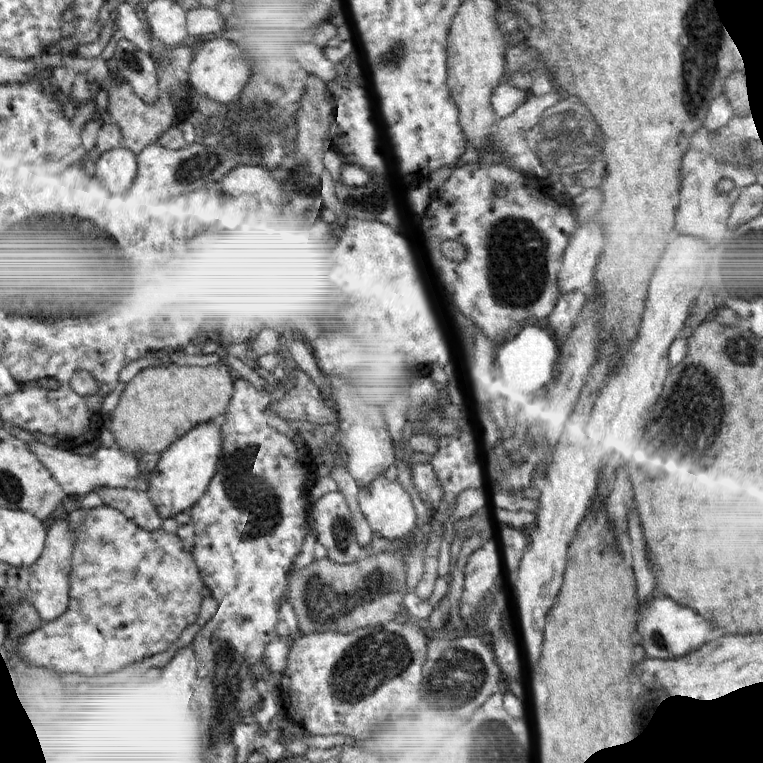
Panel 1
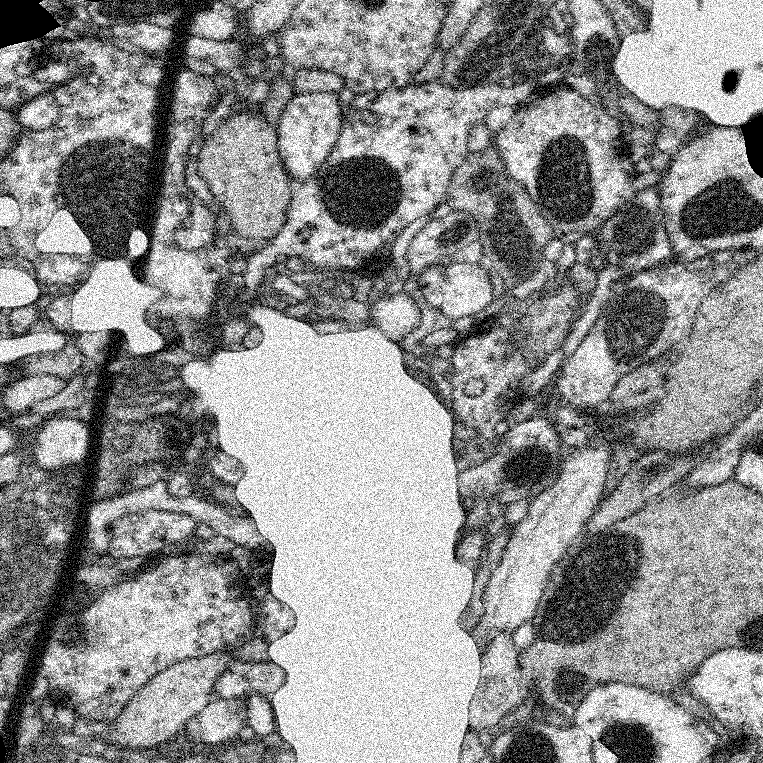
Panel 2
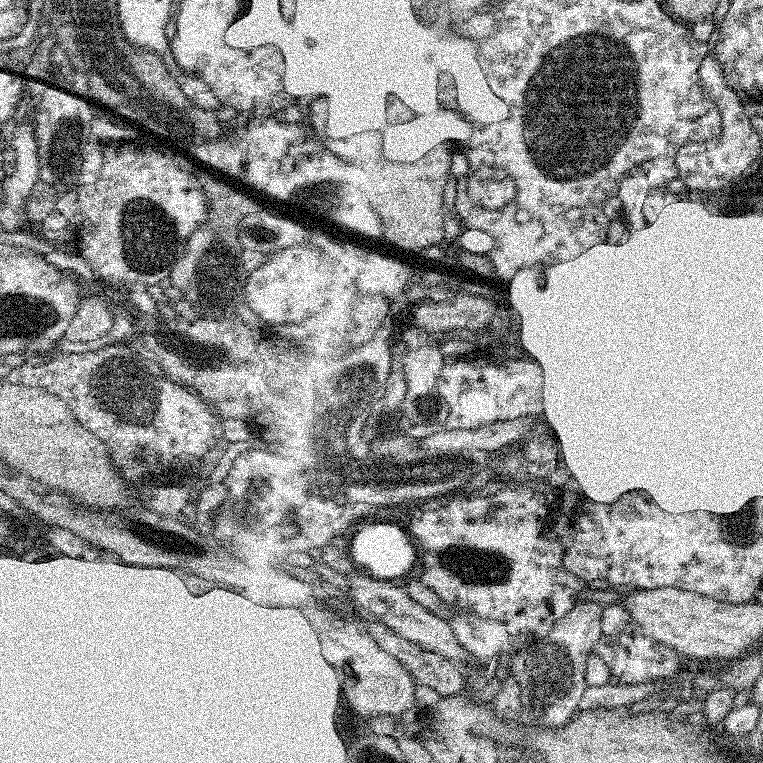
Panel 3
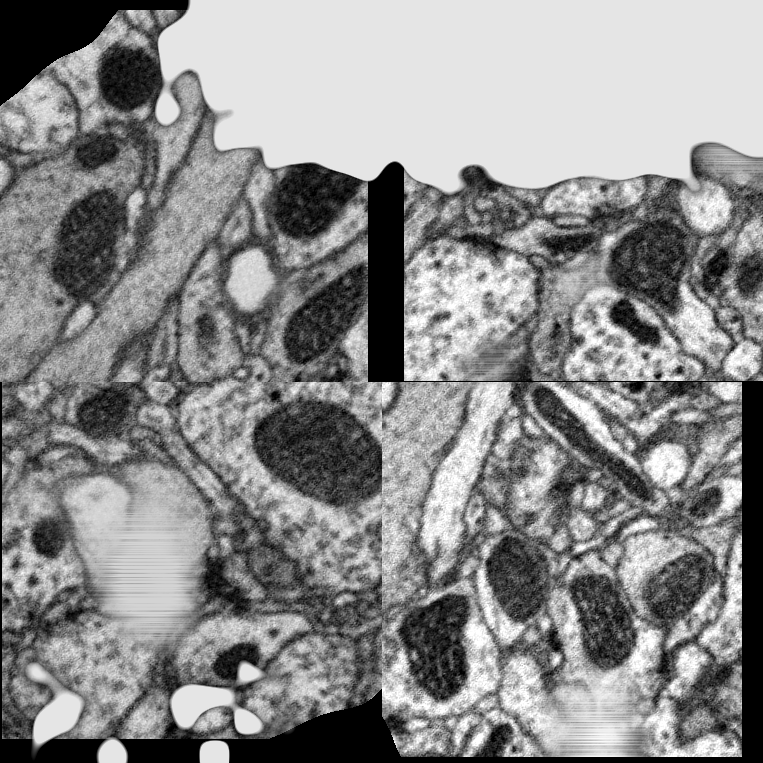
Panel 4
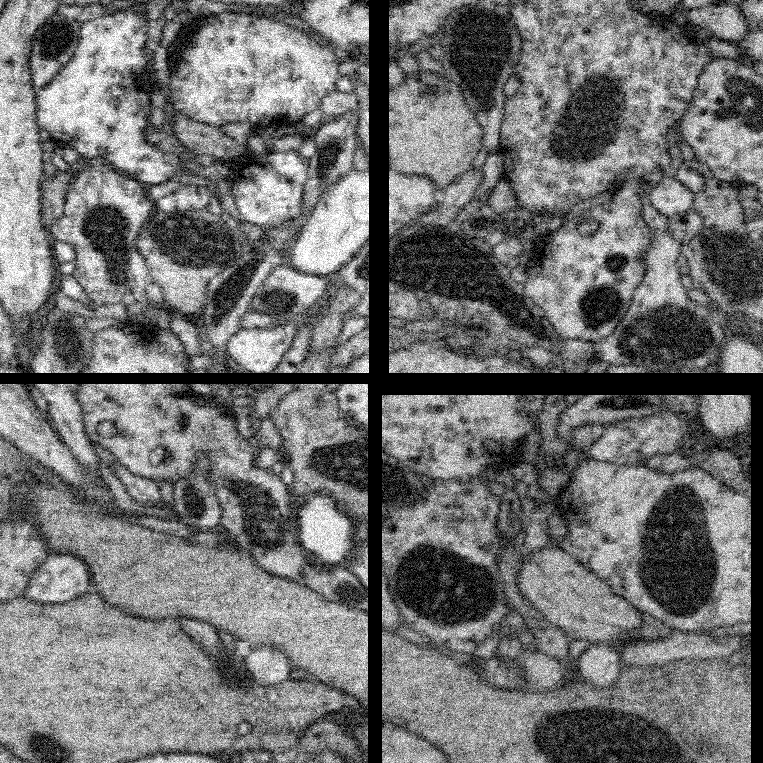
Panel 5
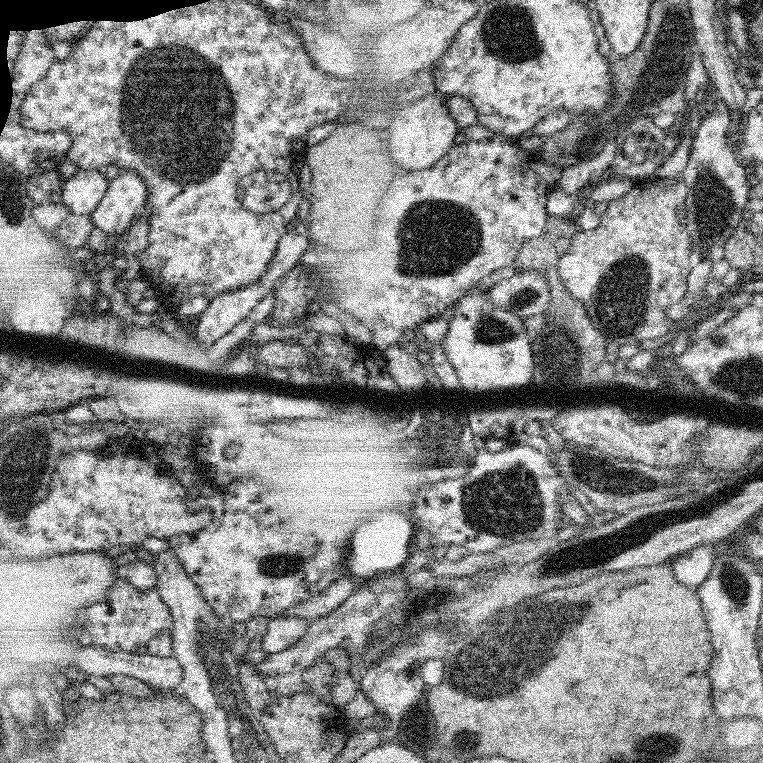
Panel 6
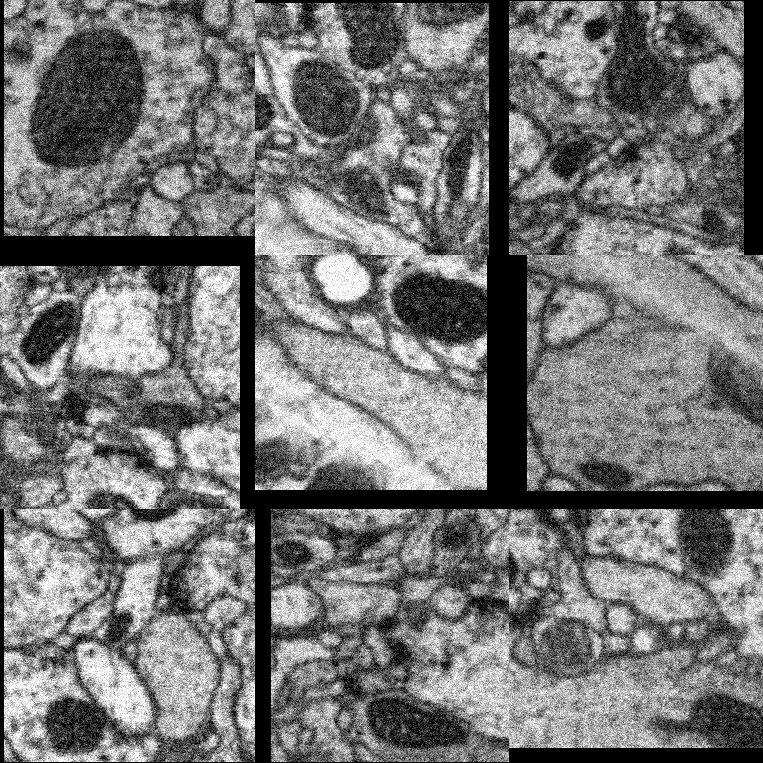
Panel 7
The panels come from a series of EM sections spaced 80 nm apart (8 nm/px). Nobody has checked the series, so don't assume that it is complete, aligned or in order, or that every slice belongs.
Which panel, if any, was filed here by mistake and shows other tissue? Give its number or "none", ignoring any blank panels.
none

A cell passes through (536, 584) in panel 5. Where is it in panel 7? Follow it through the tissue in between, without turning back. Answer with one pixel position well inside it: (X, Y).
(650, 592)

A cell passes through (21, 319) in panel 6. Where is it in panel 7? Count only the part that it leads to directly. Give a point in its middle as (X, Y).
(716, 84)

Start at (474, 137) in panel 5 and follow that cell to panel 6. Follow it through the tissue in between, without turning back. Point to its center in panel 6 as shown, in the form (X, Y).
(352, 168)

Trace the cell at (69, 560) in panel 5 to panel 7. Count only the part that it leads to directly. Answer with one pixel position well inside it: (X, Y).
(571, 312)

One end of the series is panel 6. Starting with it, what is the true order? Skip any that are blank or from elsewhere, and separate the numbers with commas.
6, 3, 2, 1, 7, 4, 5

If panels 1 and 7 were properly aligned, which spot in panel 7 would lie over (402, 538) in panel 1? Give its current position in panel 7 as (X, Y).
(476, 100)

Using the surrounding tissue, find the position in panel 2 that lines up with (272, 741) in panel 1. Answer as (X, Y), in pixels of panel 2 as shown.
(561, 56)

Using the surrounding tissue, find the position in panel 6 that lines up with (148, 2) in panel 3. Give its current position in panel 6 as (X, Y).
(620, 23)

